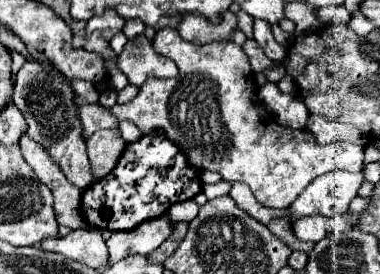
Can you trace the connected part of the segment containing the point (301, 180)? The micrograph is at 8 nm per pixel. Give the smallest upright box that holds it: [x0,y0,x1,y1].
[110,27,364,209]

